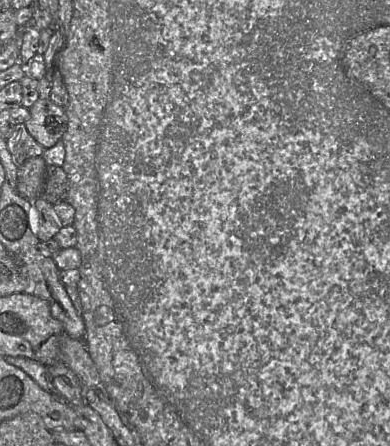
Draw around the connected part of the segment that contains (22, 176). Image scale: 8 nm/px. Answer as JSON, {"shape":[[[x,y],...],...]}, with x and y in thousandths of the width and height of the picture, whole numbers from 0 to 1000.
{"shape":[[[108,350],[67,359],[44,379],[41,424],[46,435],[85,451],[108,439],[115,417],[121,368]]]}

